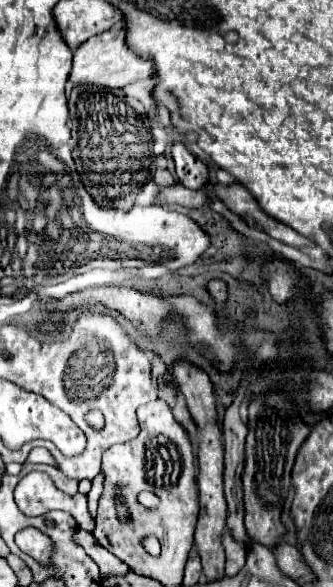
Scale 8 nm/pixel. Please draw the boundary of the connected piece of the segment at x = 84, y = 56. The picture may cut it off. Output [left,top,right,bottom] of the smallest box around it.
[69,28,155,88]

